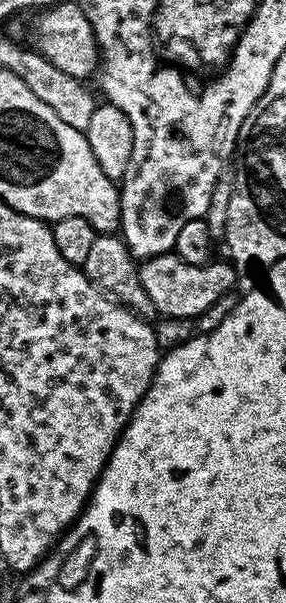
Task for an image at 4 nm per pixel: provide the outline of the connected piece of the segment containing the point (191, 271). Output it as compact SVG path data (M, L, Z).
M168 253L139 263L141 285L149 293L156 312L169 318L189 318L194 320L205 313L219 297L236 290L235 275L237 271L230 262L212 261L201 265L189 265L179 255Z

